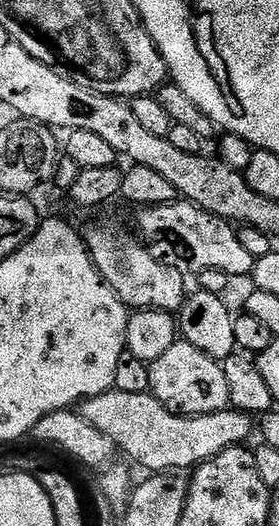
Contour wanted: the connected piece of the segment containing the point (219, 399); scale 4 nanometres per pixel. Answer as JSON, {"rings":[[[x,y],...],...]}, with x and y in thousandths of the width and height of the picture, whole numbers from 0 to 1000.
{"rings":[[[659,648],[620,652],[584,679],[534,692],[534,743],[631,789],[753,789],[821,774],[814,724],[792,690]]]}

